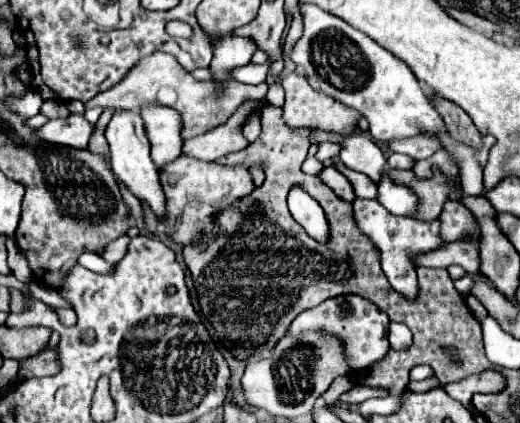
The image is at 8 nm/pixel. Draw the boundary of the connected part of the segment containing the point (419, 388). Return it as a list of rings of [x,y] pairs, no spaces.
[[[432,376],[419,382],[408,383],[408,388],[414,392],[426,392],[432,388],[440,386],[440,382],[436,376]]]

